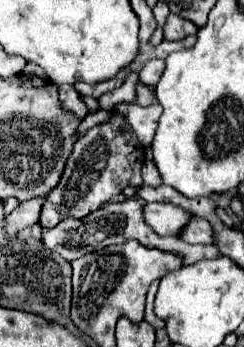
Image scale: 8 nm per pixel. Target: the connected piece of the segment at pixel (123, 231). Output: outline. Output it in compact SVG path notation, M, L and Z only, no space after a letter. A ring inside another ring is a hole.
M132 198L132 200L122 200L122 202L116 202L116 204L104 204L100 210L88 214L86 218L82 220L62 220L58 226L50 228L50 230L42 230L42 242L58 252L64 260L72 262L96 248L106 248L106 246L114 246L114 244L124 244L124 240L138 240L140 244L144 246L150 246L150 248L160 248L164 252L172 252L176 256L180 256L184 260L184 266L188 264L196 264L198 260L216 259L220 258L220 250L216 246L204 246L204 244L198 244L198 246L190 246L190 244L184 244L180 238L176 236L168 236L168 238L162 238L158 234L152 232L152 228L146 224L144 216L142 216L142 204Z

